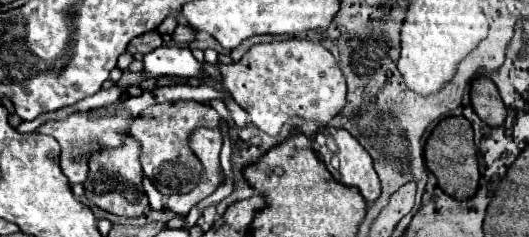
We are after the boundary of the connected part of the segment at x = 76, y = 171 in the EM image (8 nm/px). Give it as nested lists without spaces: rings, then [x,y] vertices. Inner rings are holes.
[[[118,110],[114,118],[102,118],[102,120],[90,120],[88,112],[74,112],[72,116],[64,120],[48,120],[38,128],[42,134],[50,134],[58,140],[62,152],[60,152],[60,166],[62,172],[68,176],[70,184],[80,184],[86,180],[86,164],[90,158],[90,152],[94,152],[100,146],[118,146],[122,142],[122,136],[128,132],[128,116],[126,110]]]

